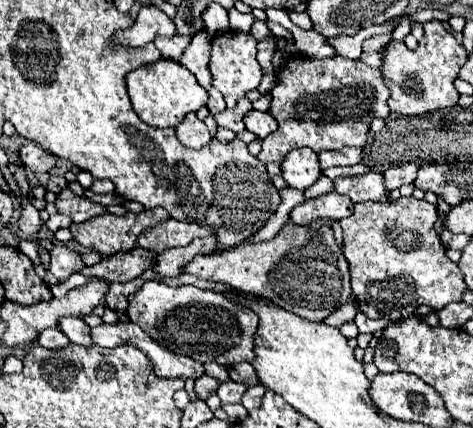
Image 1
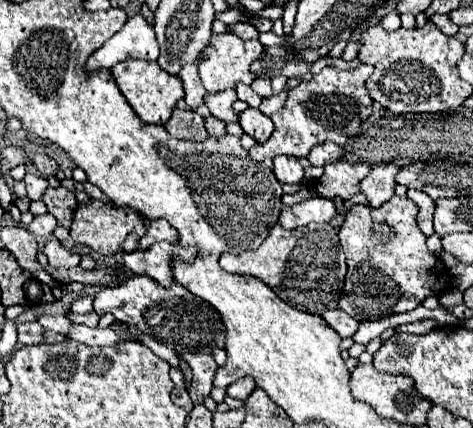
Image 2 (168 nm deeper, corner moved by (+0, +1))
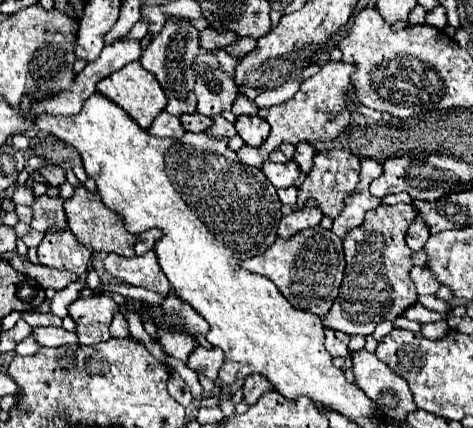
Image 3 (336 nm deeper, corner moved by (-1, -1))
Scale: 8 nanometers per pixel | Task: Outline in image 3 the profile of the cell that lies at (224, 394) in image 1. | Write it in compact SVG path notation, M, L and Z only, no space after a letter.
M249 375L245 377L245 383L243 383L243 401L247 405L255 405L259 401L259 397L267 391L271 391L271 383L267 379L263 379L261 375Z

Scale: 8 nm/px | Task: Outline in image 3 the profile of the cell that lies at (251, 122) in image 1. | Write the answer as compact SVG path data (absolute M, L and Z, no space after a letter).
M241 115L237 117L235 121L235 129L237 133L243 137L243 141L251 147L259 147L263 145L263 141L267 139L269 135L269 123L259 117L259 115Z

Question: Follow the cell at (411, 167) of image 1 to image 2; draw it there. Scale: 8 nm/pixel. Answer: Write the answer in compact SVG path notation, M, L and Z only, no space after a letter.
M394 163L376 165L370 169L370 173L364 177L364 181L360 181L360 193L366 195L370 209L384 205L394 195L394 189L396 189L394 175L398 171L400 171L400 167Z

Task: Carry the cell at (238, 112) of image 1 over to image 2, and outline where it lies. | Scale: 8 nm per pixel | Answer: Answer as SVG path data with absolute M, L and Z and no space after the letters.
M224 89L220 93L206 93L204 97L204 105L210 109L210 113L224 123L238 123L238 115L232 111L234 101L236 101L234 89Z

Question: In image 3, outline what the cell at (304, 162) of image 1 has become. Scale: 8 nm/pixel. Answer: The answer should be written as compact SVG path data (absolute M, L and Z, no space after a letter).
M265 161L261 171L265 173L265 177L277 187L277 189L287 189L295 183L295 179L299 177L299 165L295 161L287 161L287 163L271 163Z

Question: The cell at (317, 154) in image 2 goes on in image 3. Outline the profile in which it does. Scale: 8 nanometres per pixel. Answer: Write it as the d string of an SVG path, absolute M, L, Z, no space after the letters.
M299 143L297 145L297 153L295 153L295 161L299 163L301 171L309 171L313 167L313 157L315 157L317 149L311 143Z

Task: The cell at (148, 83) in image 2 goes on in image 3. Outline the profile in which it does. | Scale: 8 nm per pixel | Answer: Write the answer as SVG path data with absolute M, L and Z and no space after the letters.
M139 61L127 63L123 69L101 79L101 83L97 83L97 91L103 93L105 97L109 97L111 101L115 101L121 109L125 109L131 115L131 119L135 119L143 129L149 129L153 119L167 107L167 95L161 89L161 85L157 83L157 77L153 77L149 71L145 71Z

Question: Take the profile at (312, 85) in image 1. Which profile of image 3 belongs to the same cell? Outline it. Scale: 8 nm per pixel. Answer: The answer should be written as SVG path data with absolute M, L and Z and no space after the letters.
M343 61L327 62L313 77L305 79L299 91L285 103L269 109L271 135L261 147L241 147L237 151L239 159L245 165L261 167L267 161L267 155L281 147L281 143L299 145L301 141L335 141L351 121L349 109L349 91L355 91L351 75L357 71L356 66Z

